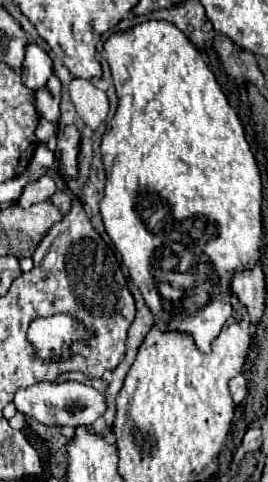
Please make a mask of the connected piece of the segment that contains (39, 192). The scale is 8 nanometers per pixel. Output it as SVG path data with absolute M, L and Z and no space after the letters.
M45 174L45 176L29 182L29 184L23 188L17 204L23 206L23 208L29 208L29 206L33 206L33 204L37 204L37 202L49 200L55 192L57 192L57 186L55 186L53 178Z

